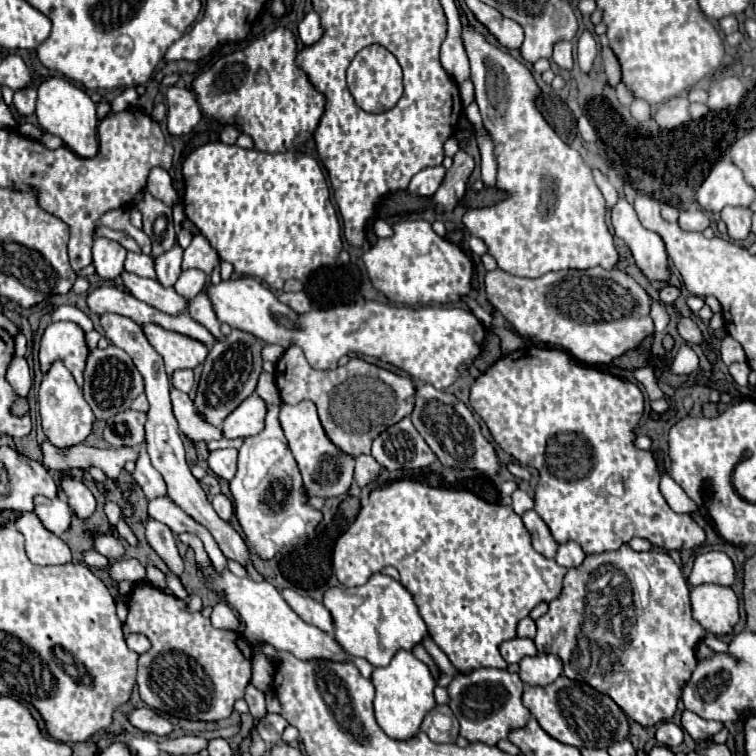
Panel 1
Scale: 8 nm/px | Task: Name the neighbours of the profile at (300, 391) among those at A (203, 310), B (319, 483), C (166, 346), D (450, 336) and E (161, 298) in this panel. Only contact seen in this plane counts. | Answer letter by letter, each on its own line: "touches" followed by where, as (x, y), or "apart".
A: apart
B: touches (321, 425)
C: apart
D: touches (307, 361)
E: apart

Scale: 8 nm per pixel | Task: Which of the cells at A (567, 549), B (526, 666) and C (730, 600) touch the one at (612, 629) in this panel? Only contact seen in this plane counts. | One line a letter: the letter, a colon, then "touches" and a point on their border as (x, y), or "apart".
A: touches (579, 565)
B: touches (554, 655)
C: touches (691, 611)

